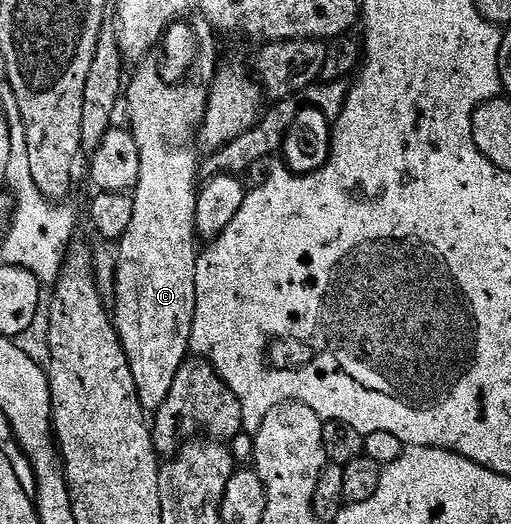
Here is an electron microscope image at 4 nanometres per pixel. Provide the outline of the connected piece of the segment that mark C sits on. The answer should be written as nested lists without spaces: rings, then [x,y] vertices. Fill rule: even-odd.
[[[187,77],[174,84],[166,84],[159,78],[132,79],[126,83],[126,99],[128,95],[128,119],[132,137],[140,150],[140,164],[138,165],[138,181],[131,192],[134,201],[134,217],[130,221],[130,229],[118,241],[120,252],[114,255],[116,266],[116,277],[114,293],[116,293],[116,311],[114,307],[114,322],[116,332],[120,335],[120,343],[124,347],[126,357],[130,361],[130,373],[134,373],[134,385],[138,389],[138,401],[144,406],[145,412],[154,413],[166,401],[166,393],[170,393],[170,385],[174,385],[174,373],[178,373],[184,360],[190,355],[190,333],[194,321],[194,305],[196,304],[196,290],[194,289],[194,273],[196,272],[196,261],[198,258],[198,236],[196,233],[196,197],[198,194],[198,155],[195,155],[188,146],[194,143],[194,136],[201,126],[204,111],[208,108],[208,93],[210,90],[209,80],[193,79]]]

